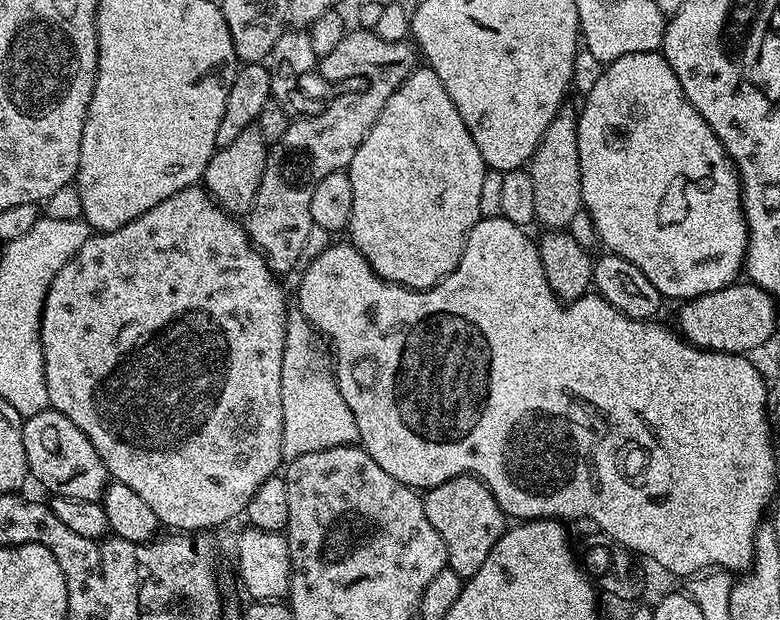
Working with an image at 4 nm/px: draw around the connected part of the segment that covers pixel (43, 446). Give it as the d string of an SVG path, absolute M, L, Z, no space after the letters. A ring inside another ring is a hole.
M45 410L27 417L24 422L24 445L26 446L26 458L28 459L28 471L33 477L37 476L46 487L49 493L65 496L66 498L78 498L79 500L100 500L103 497L104 489L110 483L108 468L102 462L98 450L90 442L70 418L66 418L55 410Z

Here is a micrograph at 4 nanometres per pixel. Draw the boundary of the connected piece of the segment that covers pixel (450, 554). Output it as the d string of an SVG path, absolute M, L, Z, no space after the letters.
M469 474L455 476L427 489L422 499L430 526L438 530L438 538L442 538L446 546L447 567L465 578L478 574L482 562L486 562L490 550L494 550L498 538L502 538L506 530L505 514L492 491L480 481L480 477Z

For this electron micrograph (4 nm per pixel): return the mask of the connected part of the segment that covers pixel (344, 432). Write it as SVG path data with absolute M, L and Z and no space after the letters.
M298 310L289 311L286 322L286 342L282 350L282 446L285 457L291 458L310 454L314 450L356 444L360 439L358 422L354 422L354 414L350 406L346 406L346 398L336 385L333 369L330 367L330 356L320 349L321 337L317 329Z

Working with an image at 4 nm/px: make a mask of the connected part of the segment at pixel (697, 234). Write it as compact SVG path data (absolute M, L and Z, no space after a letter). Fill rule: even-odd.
M659 51L639 52L638 54L626 54L618 58L613 64L607 65L604 72L592 84L584 105L579 105L576 117L576 129L578 130L578 158L582 170L582 202L583 211L592 215L592 224L600 235L600 240L605 244L607 251L613 256L626 258L626 262L634 262L650 282L660 291L661 297L668 296L675 302L693 300L695 296L710 294L714 290L722 290L726 286L737 283L741 275L744 258L748 255L748 223L744 221L744 202L740 191L740 173L736 171L735 164L728 158L722 142L714 134L714 130L694 110L694 106L686 98L674 70L670 70L668 61Z

